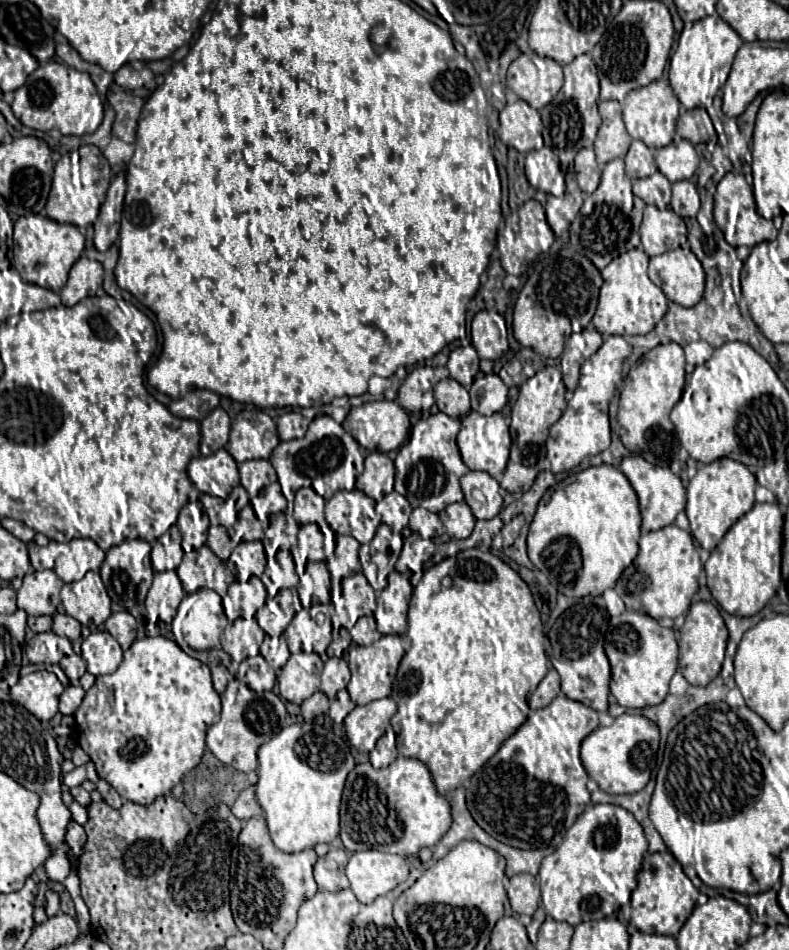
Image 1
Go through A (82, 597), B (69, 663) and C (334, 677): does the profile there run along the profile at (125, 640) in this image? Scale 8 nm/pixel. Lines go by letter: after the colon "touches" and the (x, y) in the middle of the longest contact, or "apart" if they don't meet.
A: touches (105, 621)
B: apart
C: apart

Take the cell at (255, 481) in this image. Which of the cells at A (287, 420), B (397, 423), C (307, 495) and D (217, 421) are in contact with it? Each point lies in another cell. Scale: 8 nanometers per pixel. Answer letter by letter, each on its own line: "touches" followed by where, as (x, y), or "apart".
A: apart
B: apart
C: apart
D: apart

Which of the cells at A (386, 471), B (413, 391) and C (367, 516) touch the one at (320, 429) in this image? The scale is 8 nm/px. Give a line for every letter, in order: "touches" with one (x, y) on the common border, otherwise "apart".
A: touches (362, 470)
B: apart
C: touches (343, 489)

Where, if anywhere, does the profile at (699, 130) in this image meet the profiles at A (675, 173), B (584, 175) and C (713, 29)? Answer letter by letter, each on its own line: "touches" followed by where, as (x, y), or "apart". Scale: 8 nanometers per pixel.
A: touches (686, 139)
B: apart
C: touches (694, 108)

